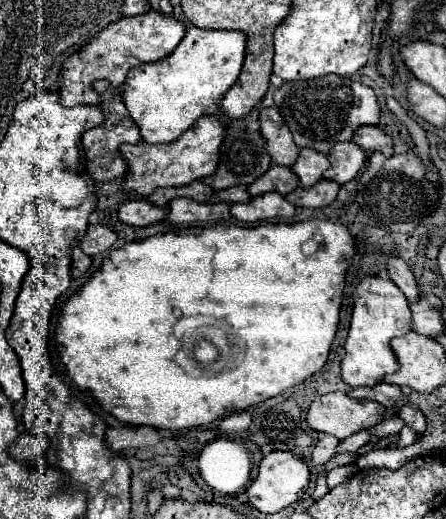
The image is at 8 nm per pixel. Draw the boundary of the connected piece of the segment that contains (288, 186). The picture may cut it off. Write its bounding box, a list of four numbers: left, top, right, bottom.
[249,165,299,195]

